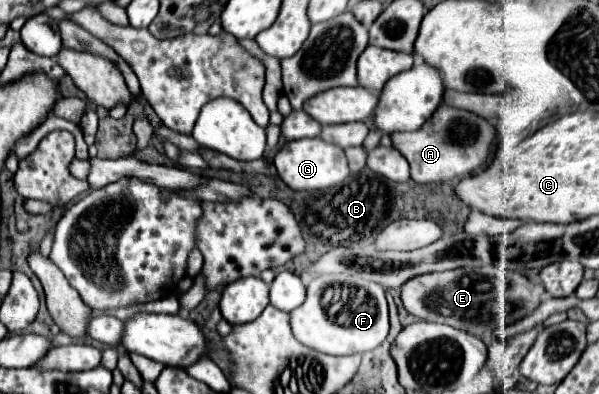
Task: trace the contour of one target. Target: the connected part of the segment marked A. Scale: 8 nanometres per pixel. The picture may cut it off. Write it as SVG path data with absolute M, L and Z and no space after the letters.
M440 104L420 130L394 132L390 138L392 146L406 156L412 168L412 180L418 184L428 184L468 176L482 168L496 138L496 128L472 112Z

